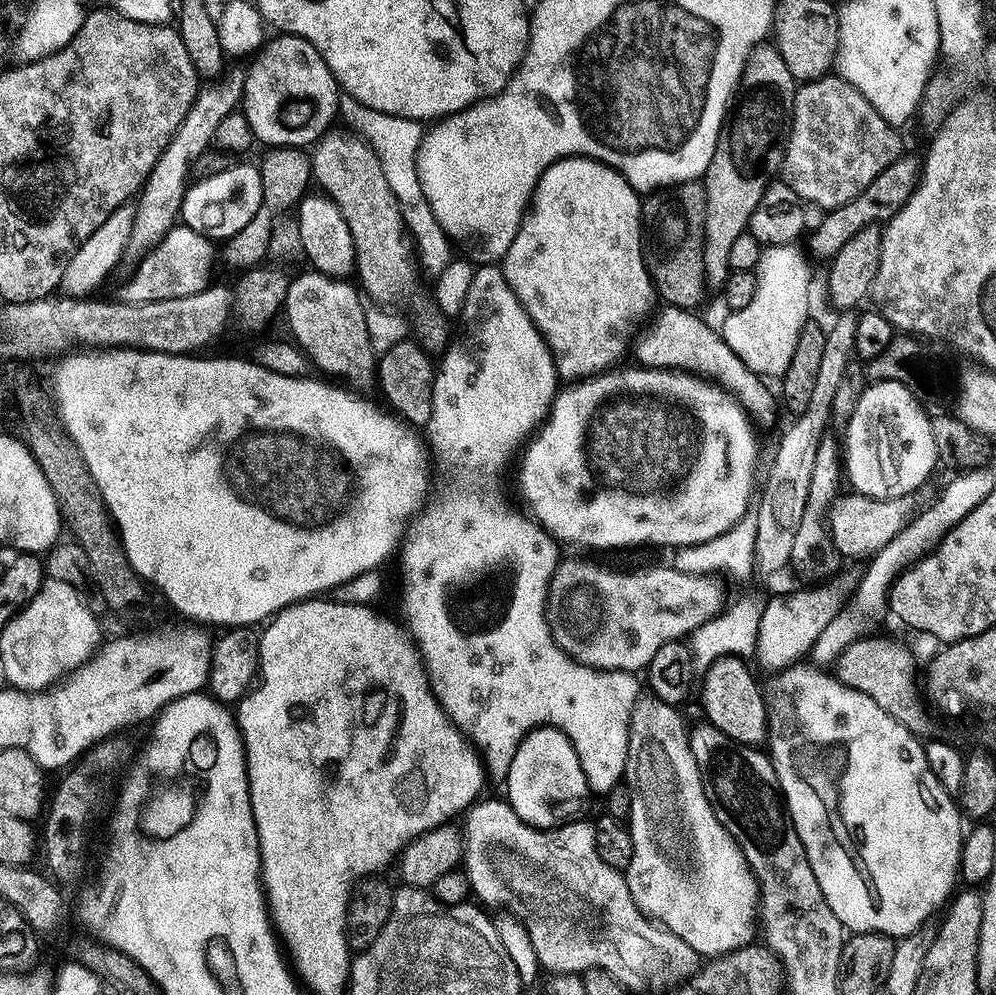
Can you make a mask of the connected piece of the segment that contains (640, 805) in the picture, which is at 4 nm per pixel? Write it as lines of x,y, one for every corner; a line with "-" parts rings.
651,694
641,695
640,699
636,701
636,705
632,707
632,717
628,722
628,757
624,763
624,774
622,777
623,783
628,783
628,816
626,815
626,823
630,834
632,835
632,853
630,854
630,860
627,868
623,869
623,876
625,881
629,884
630,894
633,895
634,902
640,907
641,911
652,921
656,921
663,928
669,928
674,934
678,934
678,938
682,938
682,942
686,942
687,945
692,946
694,951
698,952
701,957
704,958
715,958
717,956
723,956
725,952
733,952
735,948
742,948
745,944
753,943
754,936
752,931
755,933
758,928
758,905
760,902
760,887
756,884
756,876
750,870
750,866
746,862
746,858
742,854
742,850
734,842
734,838
730,835
721,820
716,817
716,811
710,806
710,802
706,798
706,790
702,786
702,778
700,777
700,771
698,770
698,762
694,762
694,754
690,750
690,742
688,741
689,729
684,728
684,720
680,717
681,709
679,707
667,704
658,699
657,696

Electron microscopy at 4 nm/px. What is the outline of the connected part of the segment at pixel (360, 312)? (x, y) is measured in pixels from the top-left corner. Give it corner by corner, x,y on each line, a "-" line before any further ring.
315,270
307,271
301,276
291,277
284,299
282,312
285,317
288,315
291,339
315,367
317,364
322,371
349,380
344,382
353,389
364,390
360,388
368,388
371,384
373,387
374,352
372,356
369,319
364,316
365,301
357,285
344,278
327,276

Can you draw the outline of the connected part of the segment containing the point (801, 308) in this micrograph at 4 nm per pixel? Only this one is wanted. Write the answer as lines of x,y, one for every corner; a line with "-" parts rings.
795,243
774,245
765,247
760,253
760,261
755,266
756,289
750,306
746,306
737,312
729,311
724,320
722,335
724,340
754,370
761,378
768,376
783,377
786,366
790,366
790,358
794,356
794,346
798,340
798,334
802,326
809,319
808,316
808,264
804,261
805,253
799,252

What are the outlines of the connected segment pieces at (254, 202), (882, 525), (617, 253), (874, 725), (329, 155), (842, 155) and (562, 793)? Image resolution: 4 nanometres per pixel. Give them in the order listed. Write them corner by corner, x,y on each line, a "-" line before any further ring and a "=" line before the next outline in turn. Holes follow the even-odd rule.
236,162
221,173
202,178
198,183
189,183
180,207
180,220
185,228
207,236
214,242
225,242
238,234
262,206
263,184
260,168
255,163
252,165
-
200,188
208,188
208,224
200,217
204,212
204,200
199,196
=
853,491
847,495
838,495
830,511
831,545
837,553
840,551
844,556
871,557
904,528
918,508
912,496
891,496
888,500
879,500
=
570,156
555,160
541,176
536,179
536,188
532,192
524,213
524,221
520,223
518,234
514,234
514,242
510,242
510,250
502,258
504,281
514,290
518,302
526,310
526,314
534,322
534,326
542,334
546,346
552,352
552,361
556,367
556,375
561,381
575,382
586,376
594,376
597,372
611,369
621,363
624,356
624,343
633,335
632,327
647,314
653,311
652,303
657,303
656,288
652,285
652,275
648,273
646,248
642,243
642,200
635,188
628,185
628,179
608,164
600,160
590,160
587,156
=
796,662
789,667
779,669
775,674
769,675
768,685
763,685
764,705
768,707
768,739
766,741
767,751
772,757
772,765
778,774
778,782
782,786
782,794
784,795
784,805
788,807
790,818
794,822
794,830
798,834
798,838
802,842
802,846
806,850
806,858
810,862
810,870
814,870
814,878
818,878
818,886
822,886
822,894
826,894
826,902
830,902
830,910
834,910
834,914
838,918
838,922
844,924
845,929
849,933
858,932
881,932
882,935
893,938
901,938
908,936
914,932
924,928
929,923
928,919
939,913
949,901
950,895
958,884
958,873
960,871
960,846
962,843
962,828
960,832
960,820
962,821
962,813
958,807
957,801
954,799
953,793
946,791
938,782
938,778
931,773
930,766
927,765
926,754
924,753
924,744
921,741
916,741
913,729
907,728
900,723
896,717
891,716
887,710
880,708
878,702
874,702
874,698
870,698
865,692
859,692
857,688
851,688
840,683
835,675
828,676
823,667
817,666
812,662
=
333,126
316,141
314,147
310,152
311,164
312,164
312,177
311,179
317,184
320,183
323,191
326,193
328,199
333,200
338,206
338,210
342,210
342,218
346,218
346,226
350,226
350,236
354,238
354,250
356,251
356,266
354,269
355,275
358,277
360,275
360,280
358,279
358,284
361,289
366,293
368,291
367,299
369,301
377,300
380,304
396,304
399,300
404,300
407,296
412,296
416,292
416,268
418,272
418,260
414,255
414,241
407,228
404,227
404,215
400,209
400,203
398,198
394,198
394,190
390,190
390,182
386,182
386,174
382,174
382,166
380,165
380,159
378,154
371,148
368,141
360,135
359,132
349,130
344,126
=
829,74
817,80
805,80
796,89
794,106
792,107
792,125
788,135
788,145
784,151
782,180
794,190
800,199
809,205
817,204
820,210
831,210
850,202
886,166
890,166
905,151
897,129
866,102
866,98
850,82
846,82
839,74
=
547,726
533,728
521,737
508,766
506,787
506,801
517,812
518,818
543,829
567,824
579,817
584,799
590,796
588,779
582,770
582,762
578,762
578,754
570,738
566,738
566,734
556,728

